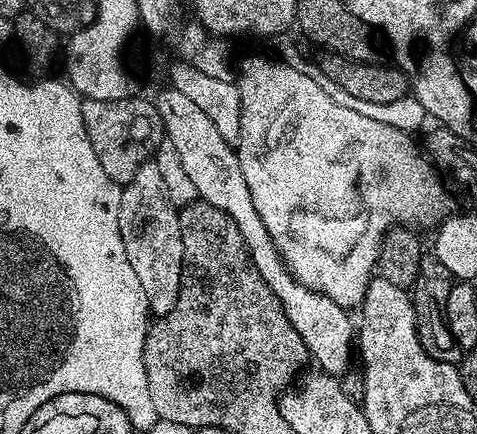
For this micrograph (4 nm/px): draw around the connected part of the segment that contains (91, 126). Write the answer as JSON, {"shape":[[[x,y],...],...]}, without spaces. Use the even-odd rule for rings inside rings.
{"shape":[[[139,96],[123,98],[122,100],[84,100],[81,101],[82,120],[86,124],[86,136],[90,136],[90,144],[94,144],[94,156],[98,156],[98,164],[102,164],[106,176],[114,180],[121,188],[127,186],[128,182],[134,179],[134,174],[138,172],[144,162],[149,161],[161,149],[165,141],[164,121],[158,116],[155,101]]]}

